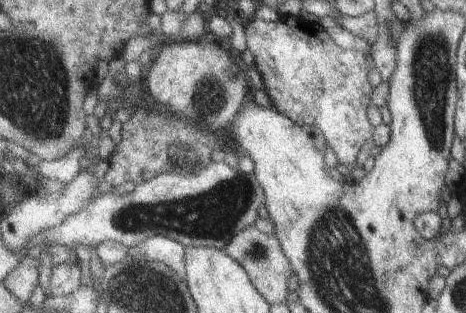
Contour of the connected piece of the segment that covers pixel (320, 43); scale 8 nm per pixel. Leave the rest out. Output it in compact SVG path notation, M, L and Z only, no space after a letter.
M282 16L275 22L267 22L253 17L244 29L247 48L252 53L258 72L263 80L264 90L268 93L272 107L294 120L294 123L316 126L322 130L327 145L338 157L339 163L349 171L356 165L360 149L374 135L372 121L368 121L366 109L370 107L372 91L368 79L368 57L360 50L343 48L329 34L320 22L304 21L302 17Z

